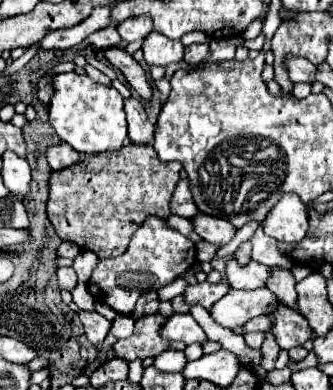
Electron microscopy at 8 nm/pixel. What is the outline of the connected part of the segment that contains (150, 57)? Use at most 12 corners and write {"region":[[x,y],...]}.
{"region":[[157,31],[143,39],[147,65],[179,63],[183,43]]}

